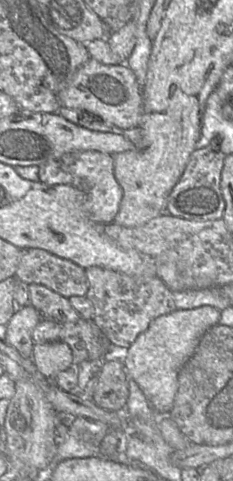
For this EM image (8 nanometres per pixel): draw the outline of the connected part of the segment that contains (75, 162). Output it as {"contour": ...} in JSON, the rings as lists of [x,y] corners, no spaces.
{"contour":[[[94,150],[73,151],[58,159],[49,160],[39,167],[40,181],[48,186],[71,185],[84,193],[84,214],[93,222],[107,224],[114,222],[118,213],[123,191],[114,175],[113,156]]]}

